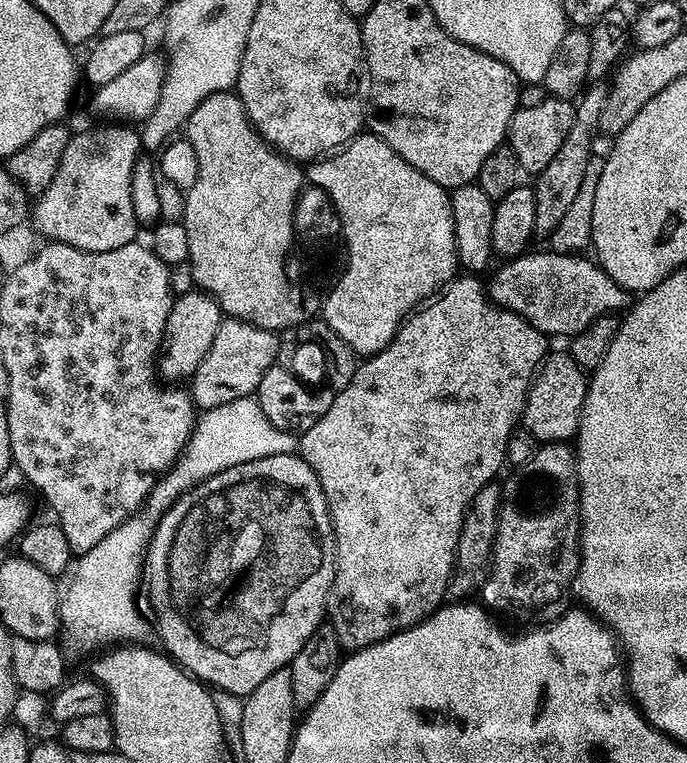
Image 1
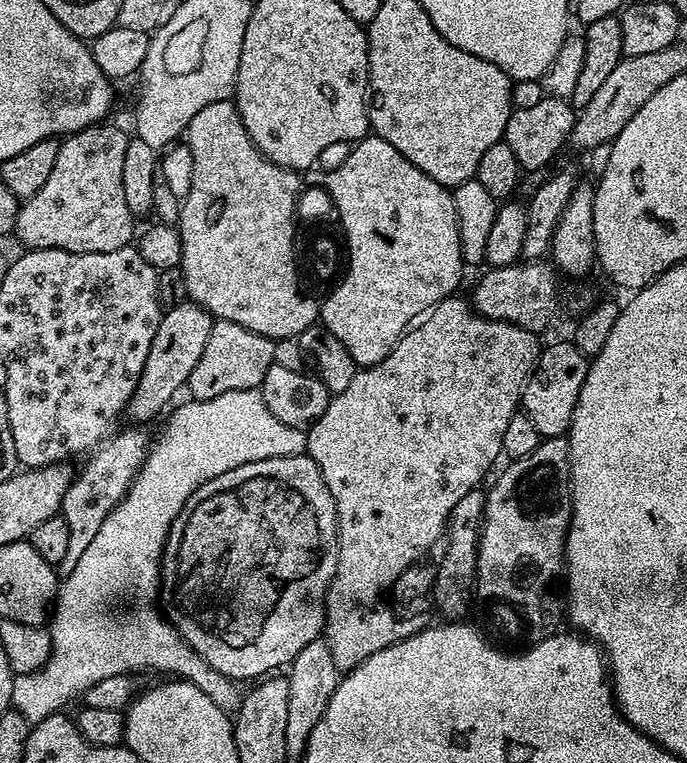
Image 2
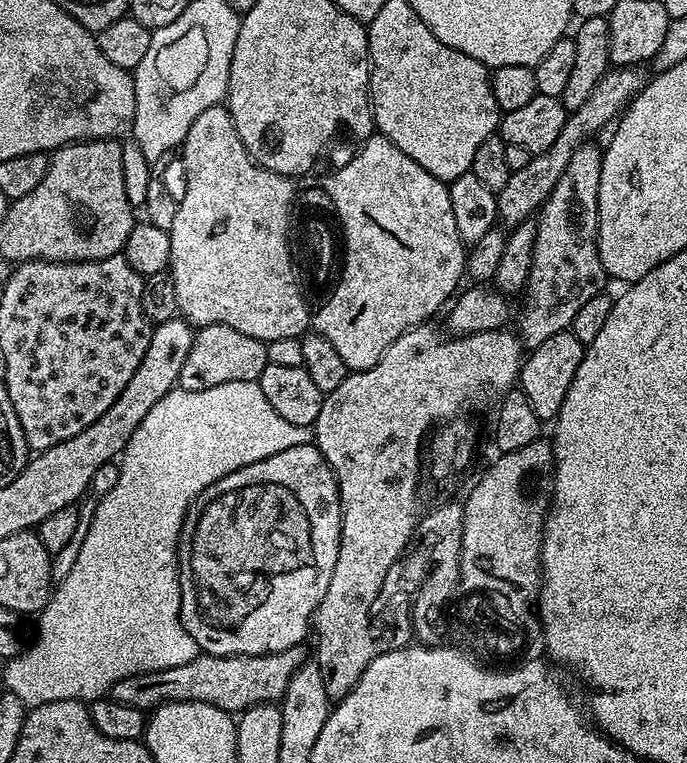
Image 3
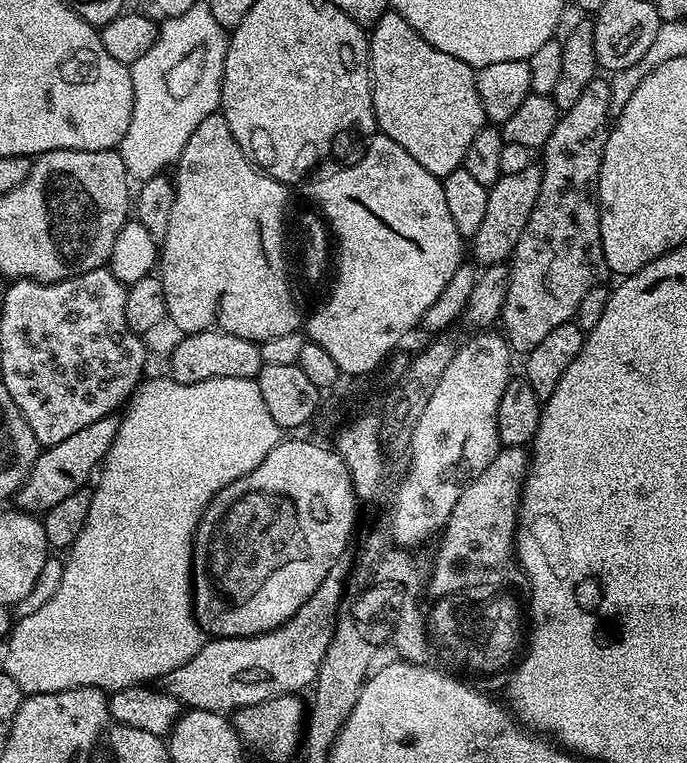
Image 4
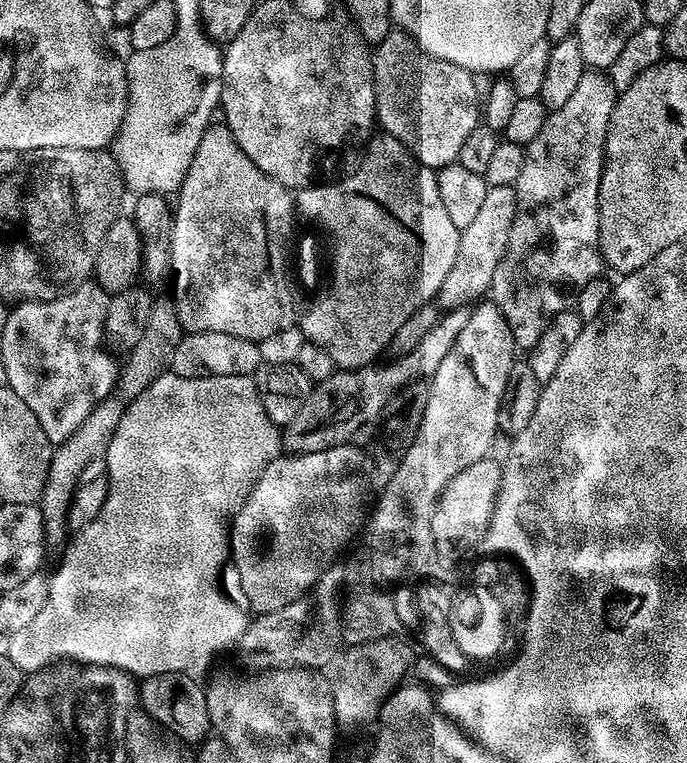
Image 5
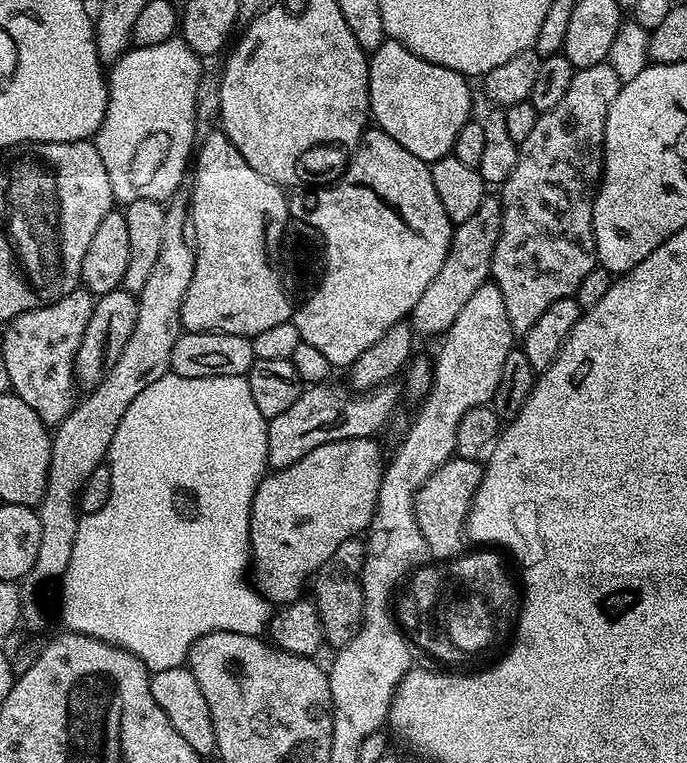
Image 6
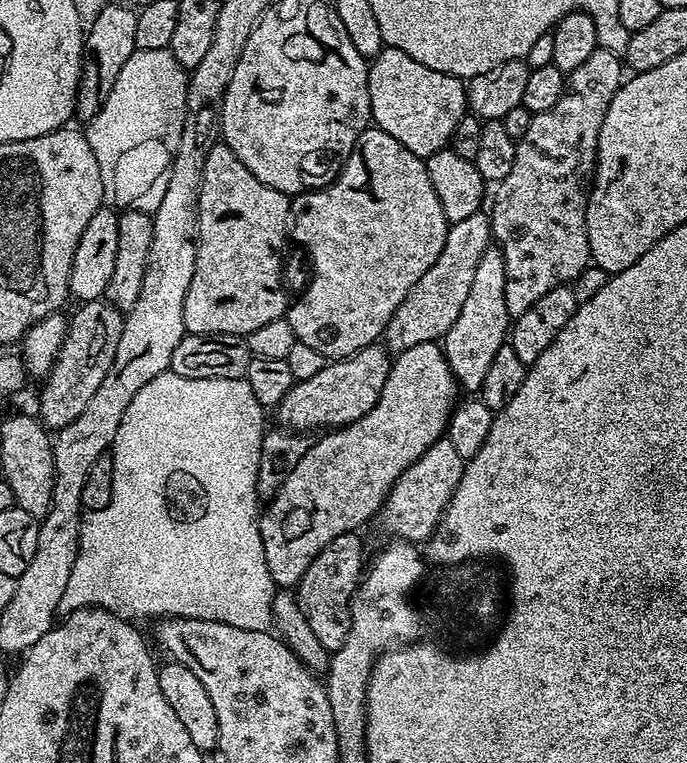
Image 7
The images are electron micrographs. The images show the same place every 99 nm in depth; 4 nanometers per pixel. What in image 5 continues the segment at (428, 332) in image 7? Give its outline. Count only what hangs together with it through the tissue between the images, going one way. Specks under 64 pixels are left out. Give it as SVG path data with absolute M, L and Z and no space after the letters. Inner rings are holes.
M488 186L478 215L472 219L470 226L460 230L458 254L454 257L450 274L446 274L442 281L438 297L439 303L445 304L445 309L460 310L463 304L475 305L489 295L494 282L494 270L498 270L498 262L502 262L502 254L506 254L506 242L510 242L510 226L514 226L512 212L504 212L504 196L506 189L502 186Z

